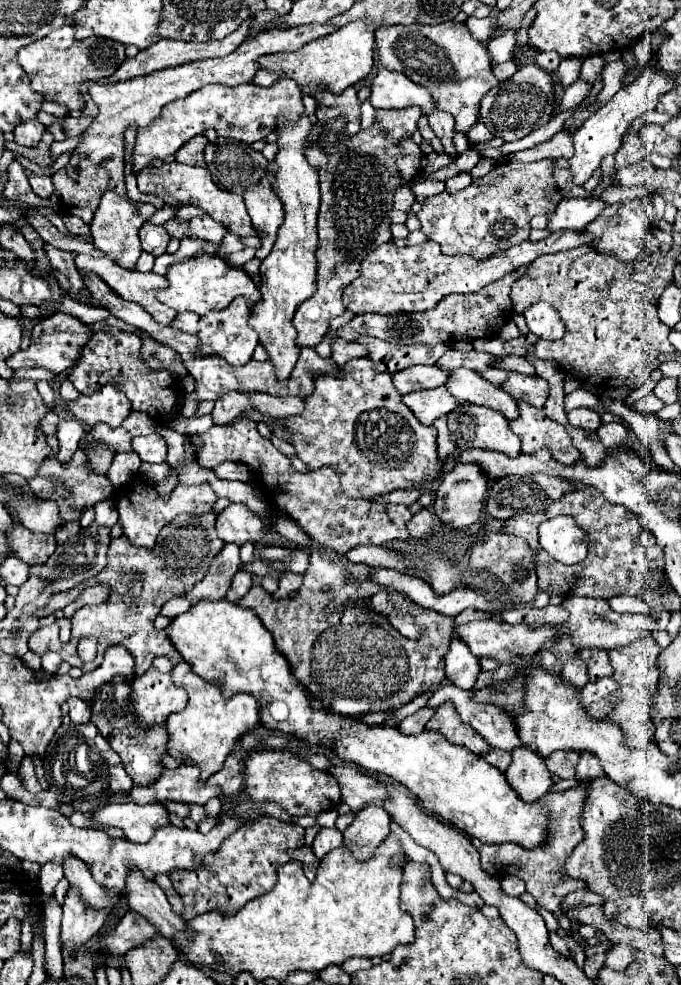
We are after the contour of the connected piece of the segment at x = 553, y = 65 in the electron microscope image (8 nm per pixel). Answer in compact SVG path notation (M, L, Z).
M540 52L538 56L536 56L536 64L540 66L540 68L544 68L546 72L554 72L556 68L558 68L558 64L560 64L560 56L558 56L558 52Z

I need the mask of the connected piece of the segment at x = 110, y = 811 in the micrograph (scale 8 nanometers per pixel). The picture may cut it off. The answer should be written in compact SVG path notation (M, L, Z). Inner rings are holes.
M110 804L96 812L96 826L112 826L124 830L126 838L132 842L148 842L156 830L170 824L168 810L164 804Z

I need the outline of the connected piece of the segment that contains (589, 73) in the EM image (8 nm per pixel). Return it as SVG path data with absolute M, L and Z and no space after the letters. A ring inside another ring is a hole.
M590 56L582 64L580 80L584 80L586 84L594 84L596 80L602 80L602 68L604 68L604 60L600 56Z

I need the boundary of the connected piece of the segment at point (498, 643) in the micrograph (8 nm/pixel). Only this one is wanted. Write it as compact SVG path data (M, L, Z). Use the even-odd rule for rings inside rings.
M478 620L478 622L470 622L464 626L454 628L454 636L462 638L474 656L482 658L482 656L492 656L502 664L508 664L508 660L512 660L512 656L534 656L538 652L544 650L544 644L548 644L548 640L556 640L556 628L548 628L548 626L526 626L524 622L520 624L504 624L504 622L496 622L496 620Z

